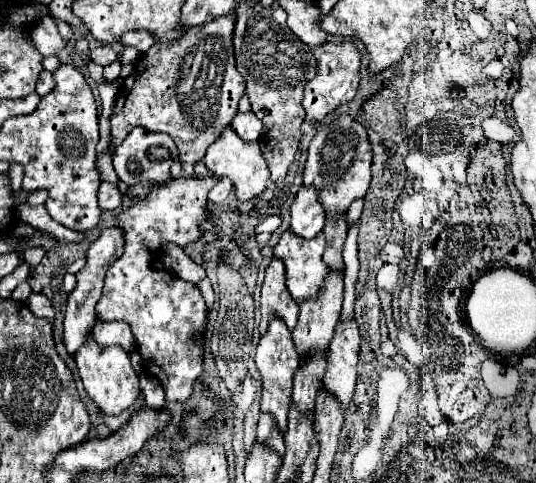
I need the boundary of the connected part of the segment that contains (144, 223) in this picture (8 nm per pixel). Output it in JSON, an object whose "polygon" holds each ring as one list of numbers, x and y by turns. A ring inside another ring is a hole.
{"polygon":[[214,175,202,179,180,177,156,183,144,199,116,215,116,227,124,233,124,253,106,271,104,293,96,305,98,321,126,321,132,327,142,361,162,383,168,401,188,399,196,377,202,373,202,345,188,347,186,343,194,331,204,329,206,303,196,285,172,277,166,271,156,271,150,265,164,243,186,247,202,239,202,223,212,215,208,207,208,191,216,183,218,177]]}

